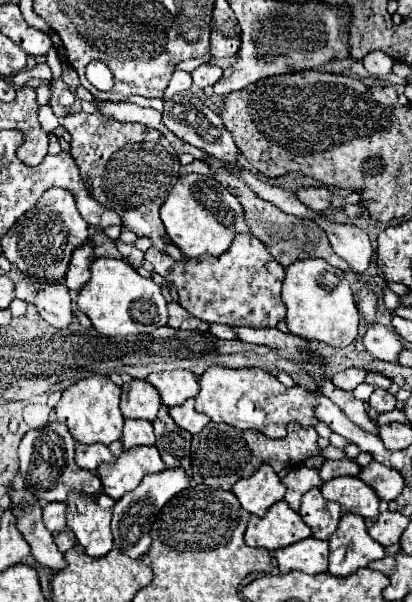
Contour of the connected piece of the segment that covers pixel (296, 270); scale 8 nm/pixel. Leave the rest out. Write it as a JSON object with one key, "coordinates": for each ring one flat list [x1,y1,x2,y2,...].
{"coordinates":[[297,260,287,268,281,300,287,308,287,328,303,340,317,340,327,346,347,346,357,338,359,312,345,274,325,260]]}

